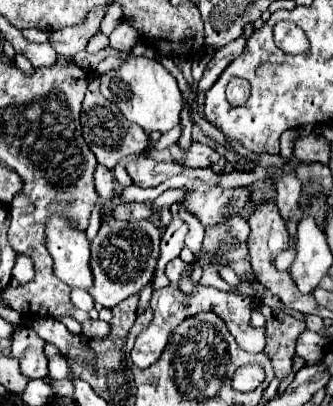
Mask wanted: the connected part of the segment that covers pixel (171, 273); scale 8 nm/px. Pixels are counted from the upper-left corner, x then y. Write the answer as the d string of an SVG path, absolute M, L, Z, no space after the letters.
M173 258L173 260L167 264L167 270L165 270L165 274L167 274L167 278L169 278L173 284L179 280L179 276L181 276L181 270L185 268L183 264L185 264L185 262L183 262L181 258Z

